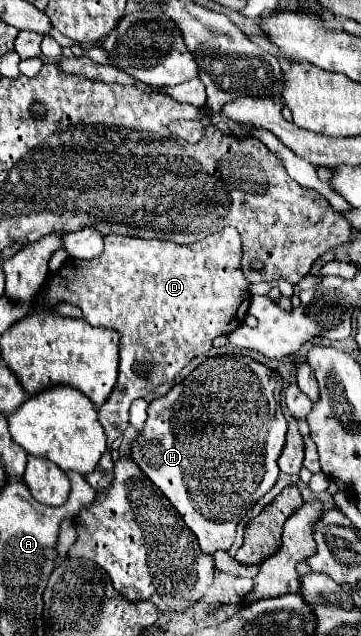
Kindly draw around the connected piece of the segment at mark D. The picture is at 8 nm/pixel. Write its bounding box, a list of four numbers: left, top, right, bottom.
[39,228,249,492]

